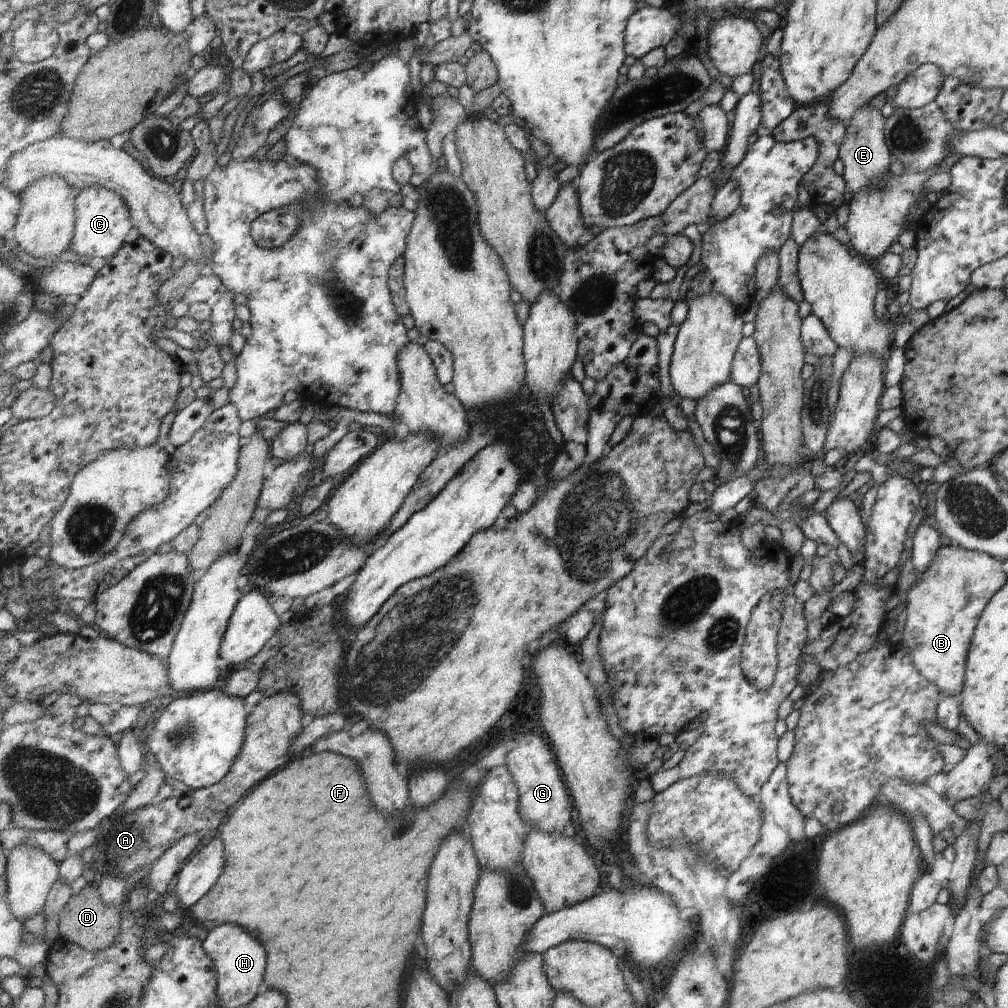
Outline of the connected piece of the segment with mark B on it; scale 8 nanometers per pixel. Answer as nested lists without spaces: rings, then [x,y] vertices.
[[[939,545],[929,566],[920,574],[916,582],[906,592],[906,614],[901,618],[903,624],[902,641],[909,649],[911,664],[916,671],[933,683],[940,693],[957,697],[961,692],[964,679],[964,666],[967,649],[978,616],[987,604],[990,596],[1005,584],[1006,575],[1001,571],[999,559],[984,552],[973,552],[954,545]]]

